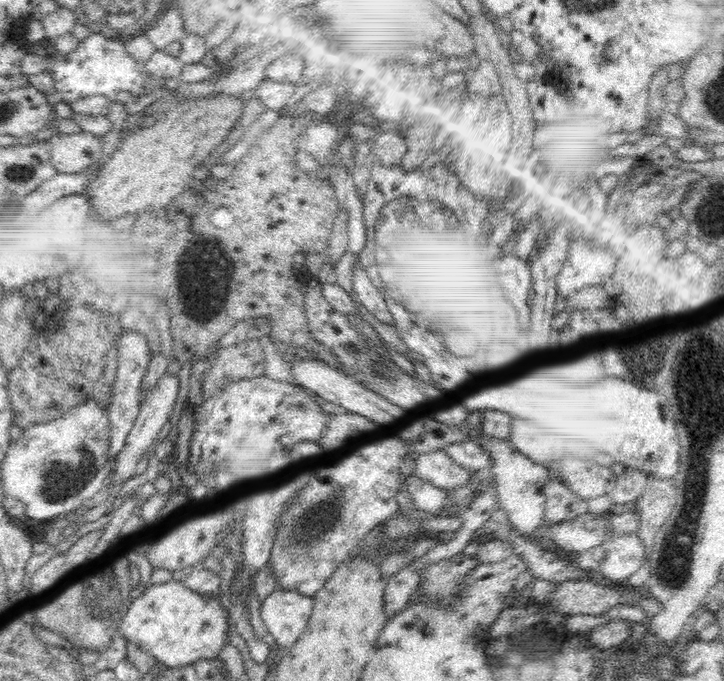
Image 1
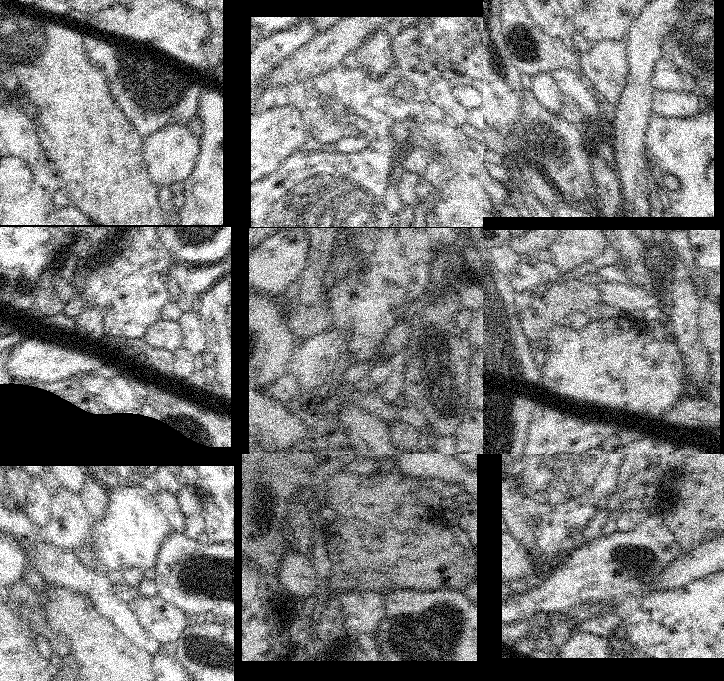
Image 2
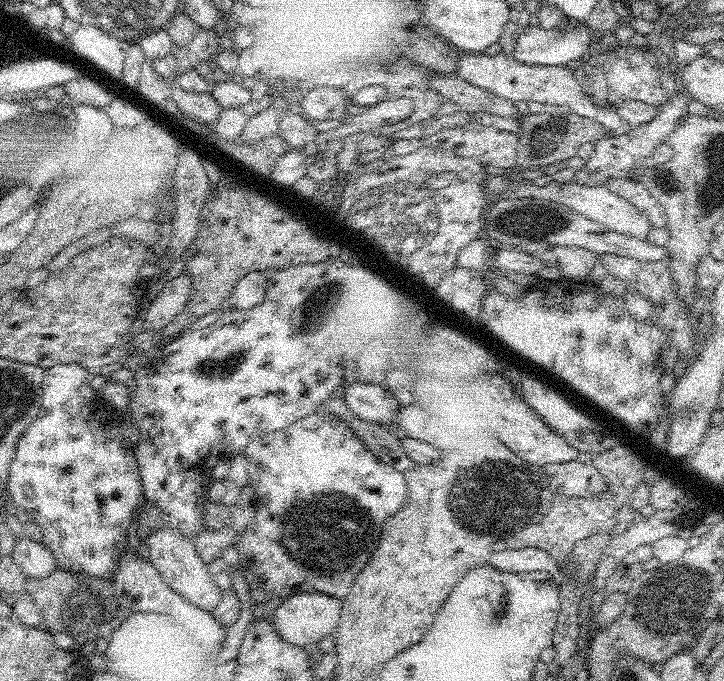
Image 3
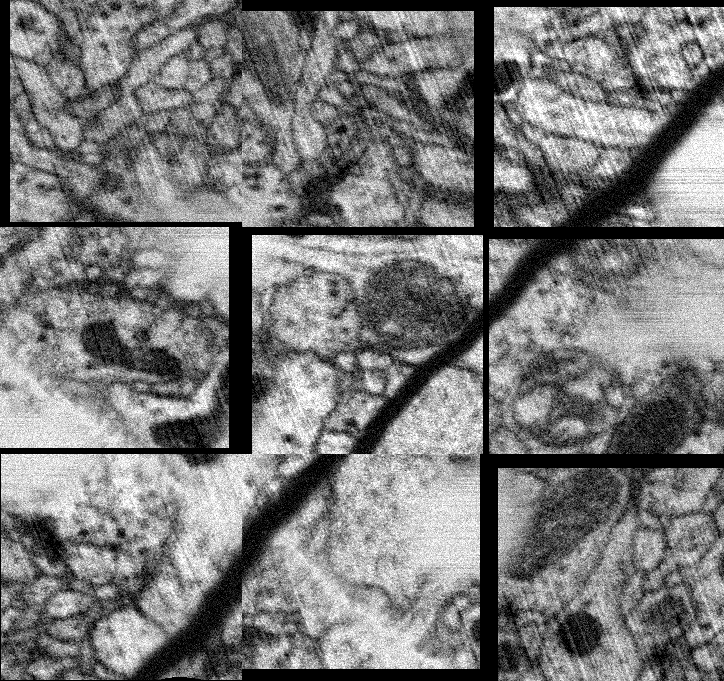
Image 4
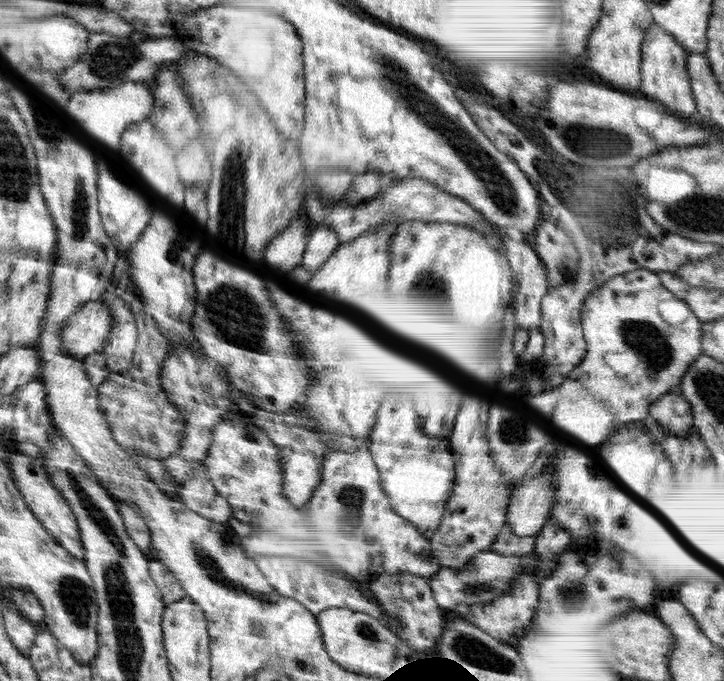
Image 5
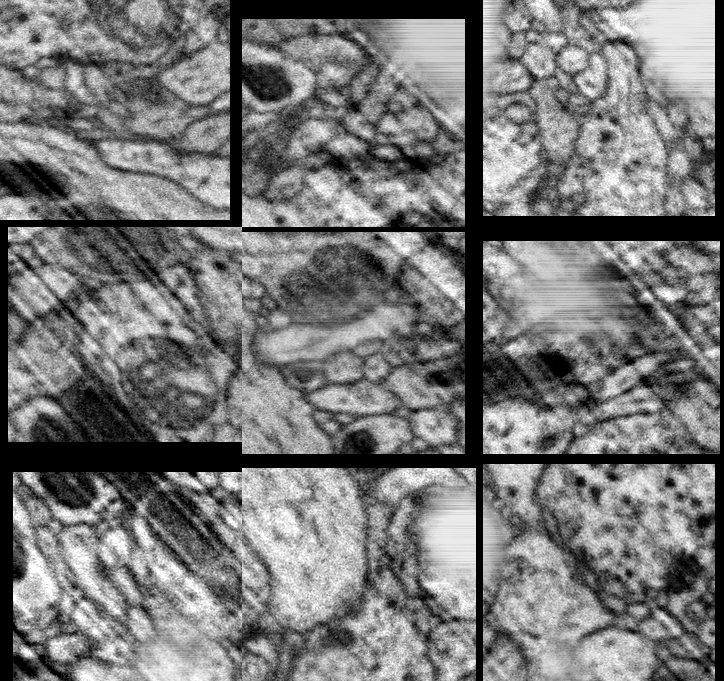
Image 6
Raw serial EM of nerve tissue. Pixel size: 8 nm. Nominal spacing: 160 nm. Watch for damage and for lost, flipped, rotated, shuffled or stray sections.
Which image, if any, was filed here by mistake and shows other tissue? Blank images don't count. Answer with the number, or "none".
5

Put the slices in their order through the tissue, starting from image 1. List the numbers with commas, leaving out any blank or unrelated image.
1, 2, 3, 4, 6

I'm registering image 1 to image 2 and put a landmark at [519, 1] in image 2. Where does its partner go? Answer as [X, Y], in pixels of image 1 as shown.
[659, 468]

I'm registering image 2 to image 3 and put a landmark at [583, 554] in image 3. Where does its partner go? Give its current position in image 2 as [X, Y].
[624, 99]

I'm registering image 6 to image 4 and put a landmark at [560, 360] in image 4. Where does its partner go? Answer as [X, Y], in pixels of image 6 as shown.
[169, 348]

